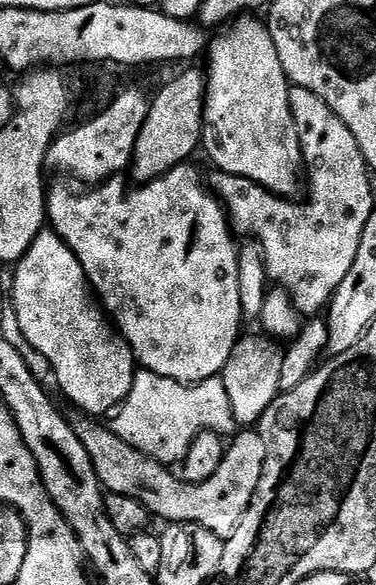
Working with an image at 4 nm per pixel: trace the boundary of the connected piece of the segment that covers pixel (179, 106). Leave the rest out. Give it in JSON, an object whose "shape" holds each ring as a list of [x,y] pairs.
{"shape":[[[194,66],[179,76],[174,76],[162,89],[153,93],[148,110],[148,119],[144,121],[144,130],[140,130],[140,138],[136,138],[136,150],[132,161],[132,173],[138,179],[139,185],[148,184],[151,180],[158,180],[164,174],[168,174],[176,166],[187,163],[194,151],[199,151],[202,143],[202,119],[206,109],[206,77]]]}

